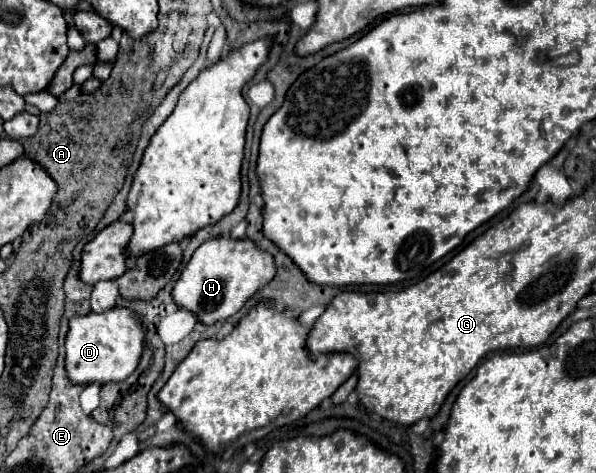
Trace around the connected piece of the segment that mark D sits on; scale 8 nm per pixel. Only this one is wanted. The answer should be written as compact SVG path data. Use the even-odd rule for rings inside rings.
M111 308L101 314L87 314L69 320L69 332L65 338L65 372L71 384L107 384L127 378L141 358L141 342L145 330L135 322L135 314L129 308Z

